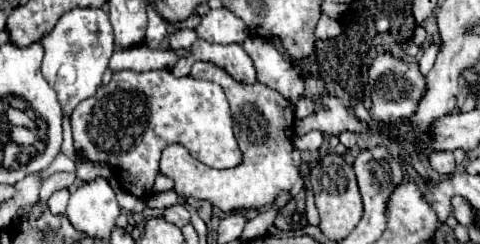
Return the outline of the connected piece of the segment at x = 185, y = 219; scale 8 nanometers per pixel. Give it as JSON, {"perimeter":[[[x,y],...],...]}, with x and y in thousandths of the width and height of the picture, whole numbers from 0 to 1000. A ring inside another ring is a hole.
{"perimeter":[[[365,832],[340,865],[340,898],[369,922],[369,930],[381,930],[394,914],[394,865],[381,832]]]}

